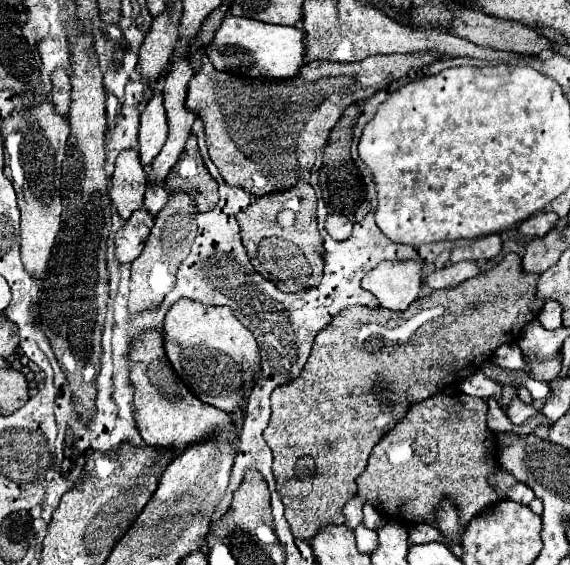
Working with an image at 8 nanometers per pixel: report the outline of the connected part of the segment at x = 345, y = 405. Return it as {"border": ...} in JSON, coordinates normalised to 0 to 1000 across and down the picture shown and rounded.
{"border":[[[891,450],[867,474],[842,481],[800,510],[761,513],[754,524],[733,527],[709,552],[611,542],[554,595],[530,662],[477,694],[477,740],[463,761],[463,779],[481,800],[477,832],[484,867],[502,896],[502,920],[519,952],[544,956],[568,931],[604,927],[600,899],[611,881],[625,878],[625,846],[639,835],[649,807],[639,733],[653,733],[656,793],[667,775],[712,736],[723,715],[740,712],[842,655],[874,612],[909,605],[916,581],[940,566],[954,542],[954,531],[940,524],[944,492],[947,485],[916,478],[916,457],[909,450]]]}

